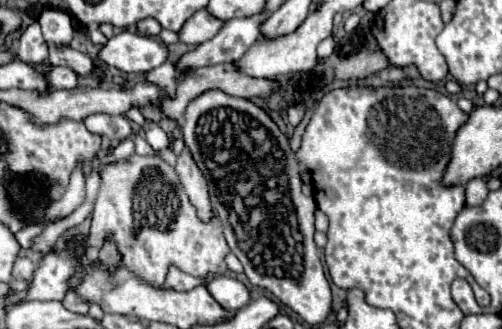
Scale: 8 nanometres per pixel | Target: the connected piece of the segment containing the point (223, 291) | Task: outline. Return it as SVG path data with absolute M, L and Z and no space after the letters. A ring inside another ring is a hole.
M230 276L214 278L206 288L222 308L232 312L238 312L250 302L250 290L240 280Z

